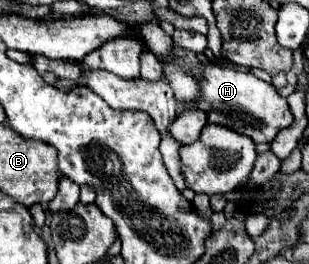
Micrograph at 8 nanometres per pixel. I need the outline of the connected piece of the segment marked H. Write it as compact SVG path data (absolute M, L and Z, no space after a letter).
M202 64L200 74L200 100L192 108L206 112L210 124L222 124L234 128L240 134L250 136L256 144L272 142L276 134L292 124L292 112L272 84L262 82L250 72L222 68L218 64Z

